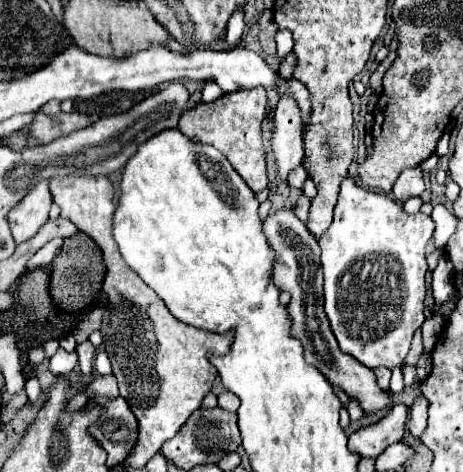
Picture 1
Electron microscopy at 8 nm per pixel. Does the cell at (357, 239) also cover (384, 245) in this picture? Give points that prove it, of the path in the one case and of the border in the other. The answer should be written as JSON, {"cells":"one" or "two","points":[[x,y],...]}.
{"cells":"one","points":[[372,236]]}

